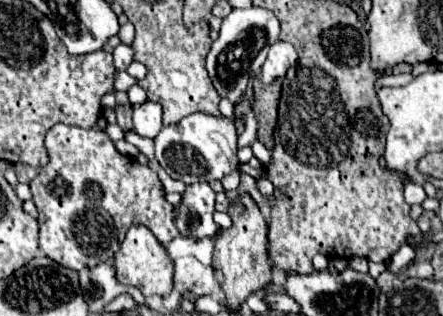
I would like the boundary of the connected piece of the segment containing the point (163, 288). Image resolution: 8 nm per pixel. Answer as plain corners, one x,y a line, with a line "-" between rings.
134,225
128,229
126,239
120,245
120,251
114,257
116,277
124,285
138,287
146,297
148,295
162,295
166,297
172,291
172,275
174,275
174,263
168,257
168,251
160,241
152,235
152,231
144,225

